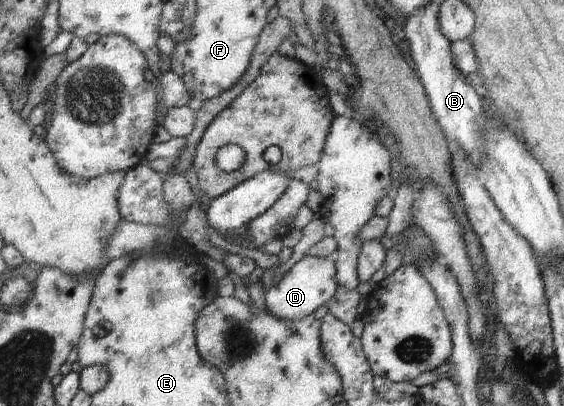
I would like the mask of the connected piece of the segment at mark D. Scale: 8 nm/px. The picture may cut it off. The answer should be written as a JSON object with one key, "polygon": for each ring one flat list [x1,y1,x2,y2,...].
{"polygon":[[305,255,278,283,266,286,265,309,277,316,277,319,285,321,297,321,312,316,317,309,325,306,338,290,337,274,338,267,332,256]]}

